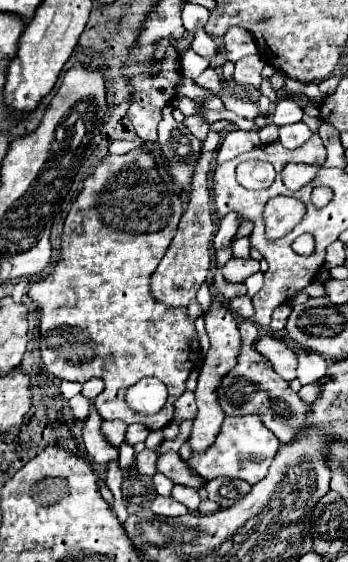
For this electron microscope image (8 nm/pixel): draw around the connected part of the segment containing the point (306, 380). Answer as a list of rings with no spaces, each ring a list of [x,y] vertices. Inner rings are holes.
[[[301,350],[297,354],[297,360],[299,360],[297,378],[299,378],[301,384],[313,384],[313,382],[319,382],[327,376],[327,366],[329,364],[321,354]]]

